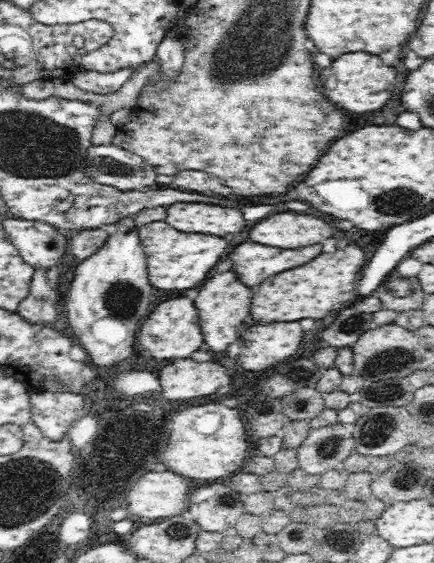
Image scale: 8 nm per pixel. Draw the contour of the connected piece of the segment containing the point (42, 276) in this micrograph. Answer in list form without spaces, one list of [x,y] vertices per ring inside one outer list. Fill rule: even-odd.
[[[43,267],[34,268],[34,273],[30,282],[30,289],[27,298],[24,298],[18,306],[17,312],[31,324],[46,324],[51,328],[55,328],[59,316],[59,312],[64,312],[64,307],[59,305],[59,301],[63,299],[60,295],[59,289],[49,281],[47,278],[47,269]]]

